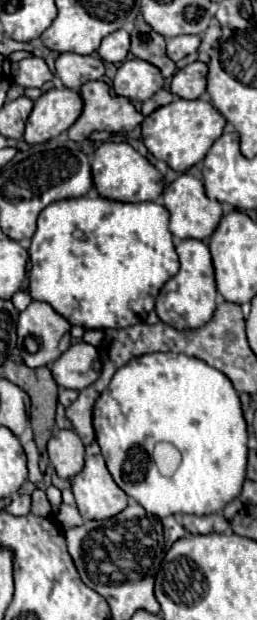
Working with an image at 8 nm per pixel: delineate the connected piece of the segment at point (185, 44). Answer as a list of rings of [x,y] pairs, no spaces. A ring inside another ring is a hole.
[[[183,35],[183,37],[167,39],[167,57],[177,63],[185,55],[195,53],[199,43],[201,43],[201,37],[197,37],[197,35]]]

